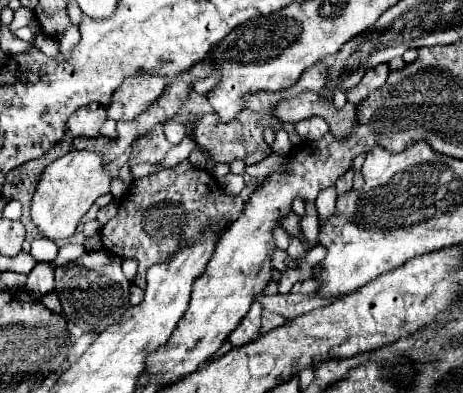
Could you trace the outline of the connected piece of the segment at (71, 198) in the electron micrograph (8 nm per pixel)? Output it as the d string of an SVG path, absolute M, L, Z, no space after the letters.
M73 149L43 169L31 201L31 219L47 239L67 239L75 233L77 223L89 211L95 199L109 193L109 185L111 175L103 163L103 155L87 149Z

